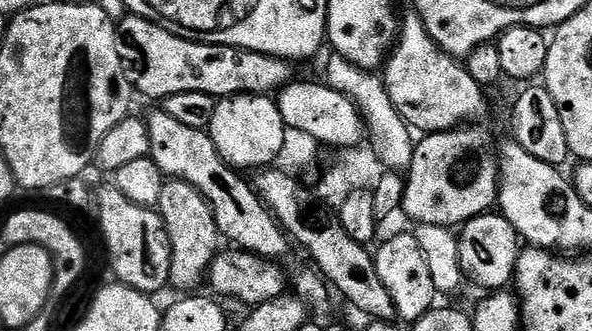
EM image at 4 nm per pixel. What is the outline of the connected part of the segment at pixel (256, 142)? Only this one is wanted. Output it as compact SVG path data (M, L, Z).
M228 95L215 104L209 134L213 145L217 145L217 153L231 167L267 169L281 153L287 129L278 102L271 95Z

